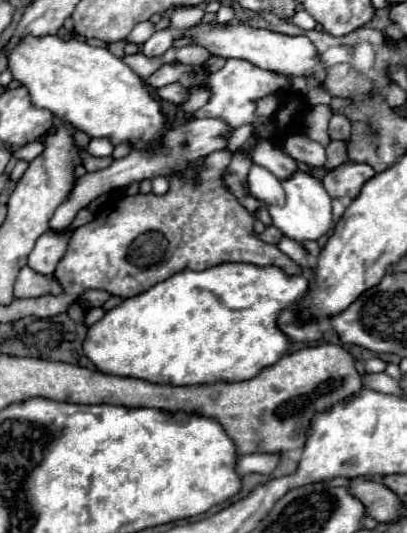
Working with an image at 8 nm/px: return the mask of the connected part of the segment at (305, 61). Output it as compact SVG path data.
M200 21L186 29L176 29L176 39L190 39L192 45L200 45L208 49L212 55L220 57L236 57L246 59L252 65L276 73L288 73L288 75L310 75L310 69L320 61L316 47L306 37L288 37L282 33L266 31L266 29L254 29L246 23L232 21L232 23L206 23Z

